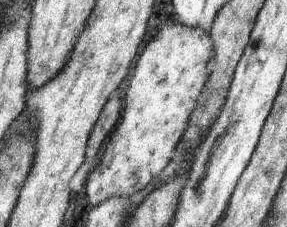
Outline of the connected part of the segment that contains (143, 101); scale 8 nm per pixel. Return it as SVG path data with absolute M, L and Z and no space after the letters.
M173 22L157 31L136 58L133 76L121 100L123 102L121 117L119 116L115 128L109 134L109 142L103 148L103 155L98 159L95 168L87 175L82 187L87 204L92 207L109 198L130 197L167 166L181 134L187 128L187 120L197 104L197 96L211 72L214 58L213 44L211 44L209 33L205 34L199 28L189 28L189 26L181 26Z

